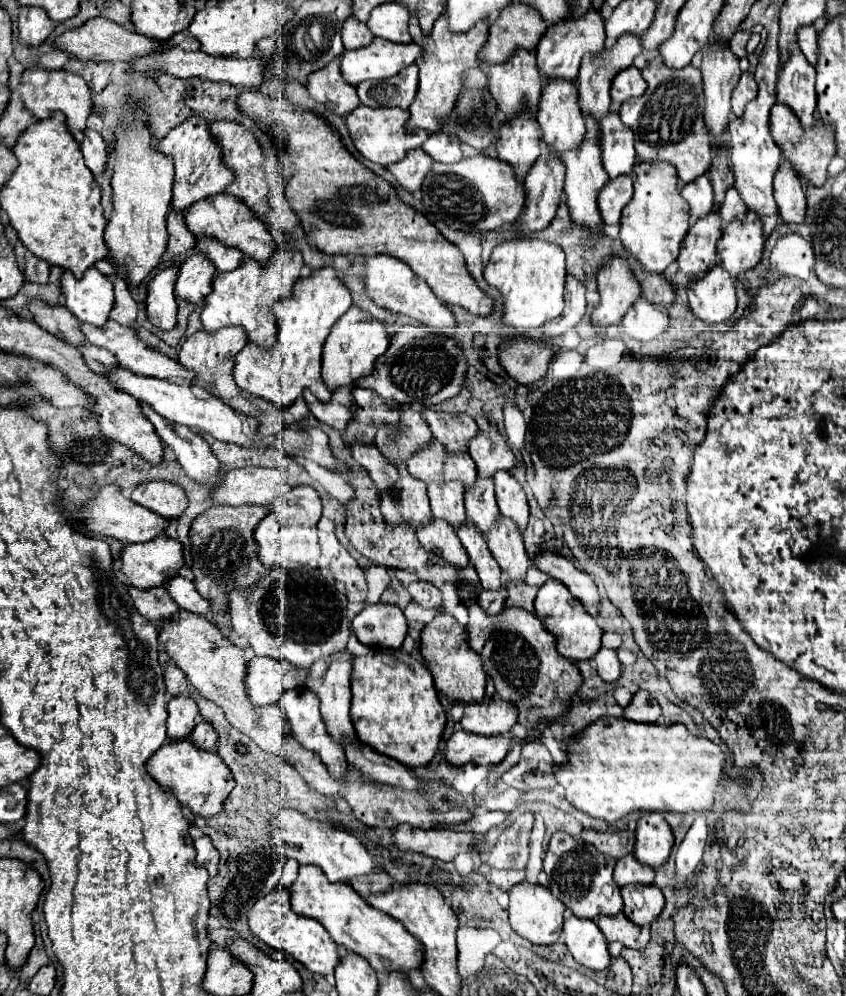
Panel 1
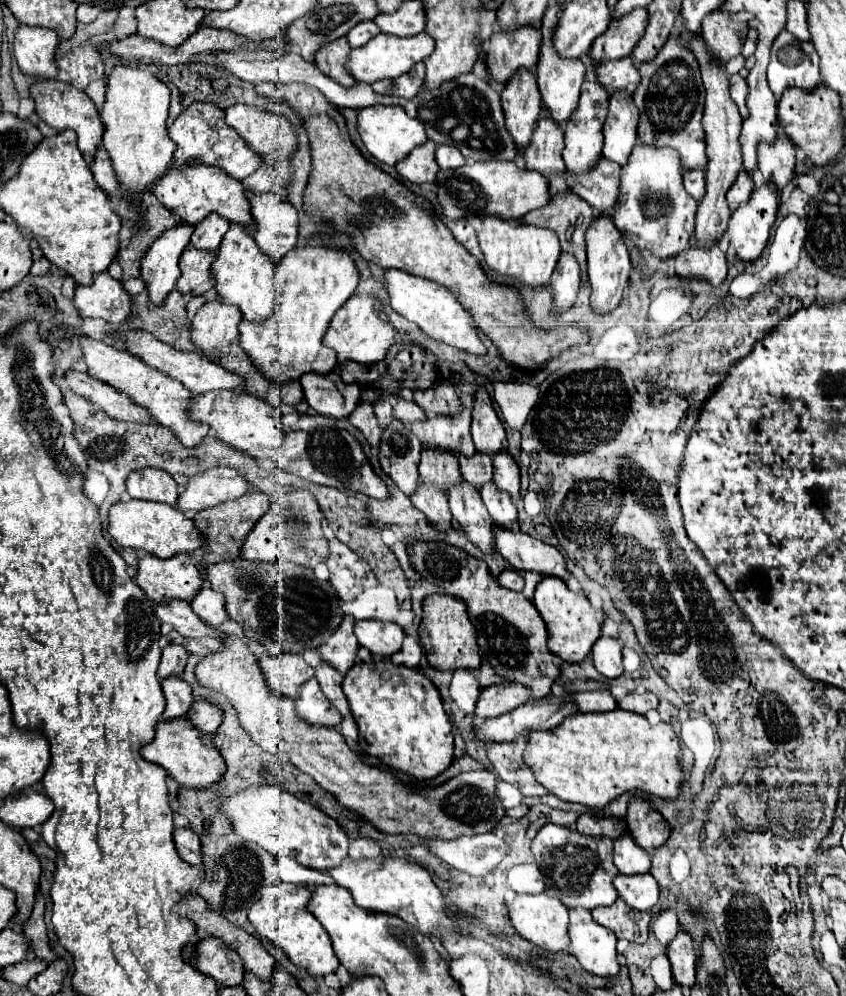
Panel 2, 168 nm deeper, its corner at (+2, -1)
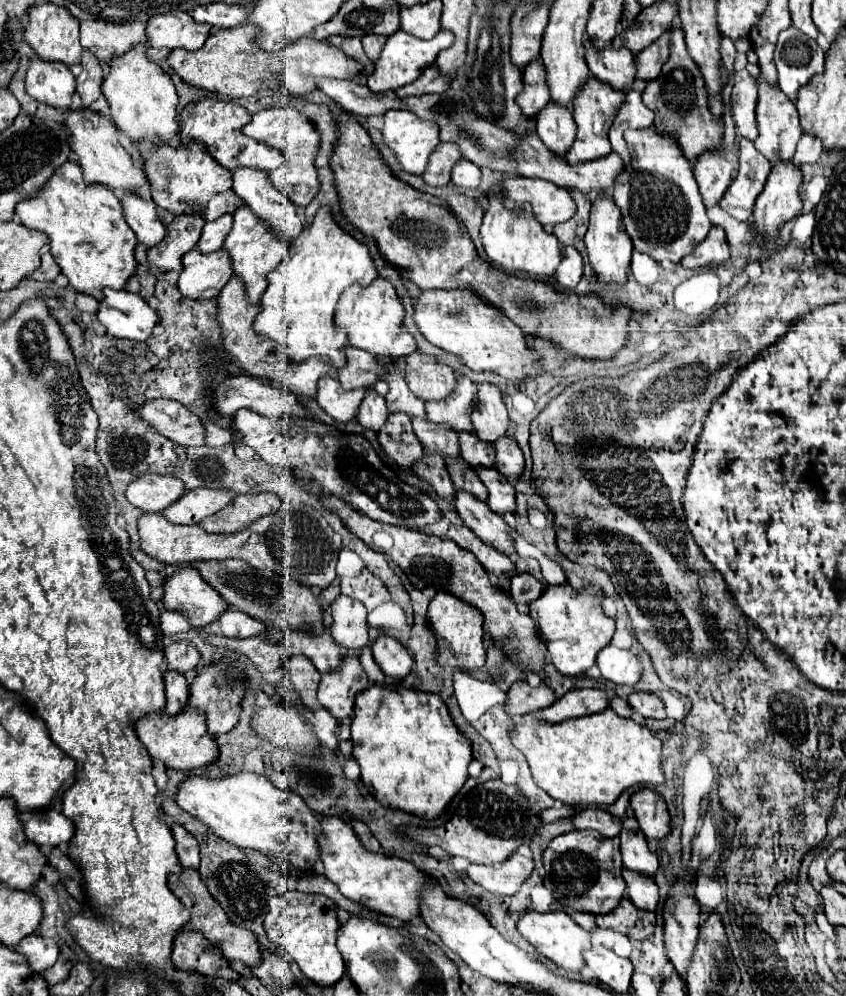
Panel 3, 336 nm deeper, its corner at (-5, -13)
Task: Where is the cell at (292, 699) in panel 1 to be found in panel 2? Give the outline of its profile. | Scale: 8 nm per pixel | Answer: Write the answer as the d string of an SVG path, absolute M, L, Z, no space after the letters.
M315 677L299 687L299 695L295 697L295 711L309 725L335 727L341 721L341 717L337 717L337 711L329 705L327 697L321 693Z

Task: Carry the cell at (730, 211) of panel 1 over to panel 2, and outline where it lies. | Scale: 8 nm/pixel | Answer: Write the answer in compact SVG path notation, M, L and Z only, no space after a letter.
M739 173L735 185L727 193L729 209L735 211L741 203L747 203L749 197L751 197L751 193L753 193L753 181L749 181L749 177L745 177L745 173Z

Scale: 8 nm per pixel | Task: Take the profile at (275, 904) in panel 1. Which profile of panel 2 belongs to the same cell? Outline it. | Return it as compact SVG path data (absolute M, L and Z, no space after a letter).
M277 881L275 885L263 889L261 899L249 909L249 921L261 937L275 941L297 967L305 969L313 977L323 977L337 971L339 959L333 953L331 939L323 925L311 913L307 913L309 899L311 893L303 885Z

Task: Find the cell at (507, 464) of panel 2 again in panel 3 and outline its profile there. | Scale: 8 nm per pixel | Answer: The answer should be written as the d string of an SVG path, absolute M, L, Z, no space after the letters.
M502 435L494 443L494 449L496 449L494 467L500 473L504 473L510 481L518 479L520 473L524 471L524 457L522 457L522 451L520 451L516 439L508 437L508 435Z

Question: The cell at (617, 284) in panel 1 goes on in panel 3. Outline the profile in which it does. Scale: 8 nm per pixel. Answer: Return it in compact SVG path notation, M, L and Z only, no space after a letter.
M598 193L598 197L592 201L592 213L590 213L590 227L584 235L584 243L590 255L590 263L594 271L598 273L602 283L624 283L626 273L630 269L630 255L632 255L632 241L624 229L622 213L616 207L614 199L606 193Z

